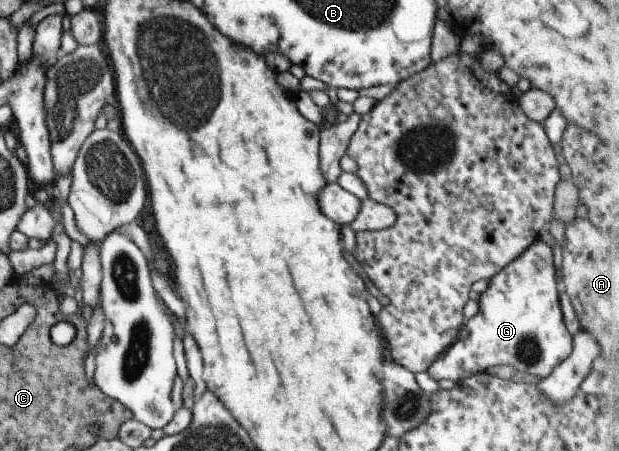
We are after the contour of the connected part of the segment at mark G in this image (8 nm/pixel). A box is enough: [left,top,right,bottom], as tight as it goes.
[427,239,573,383]

